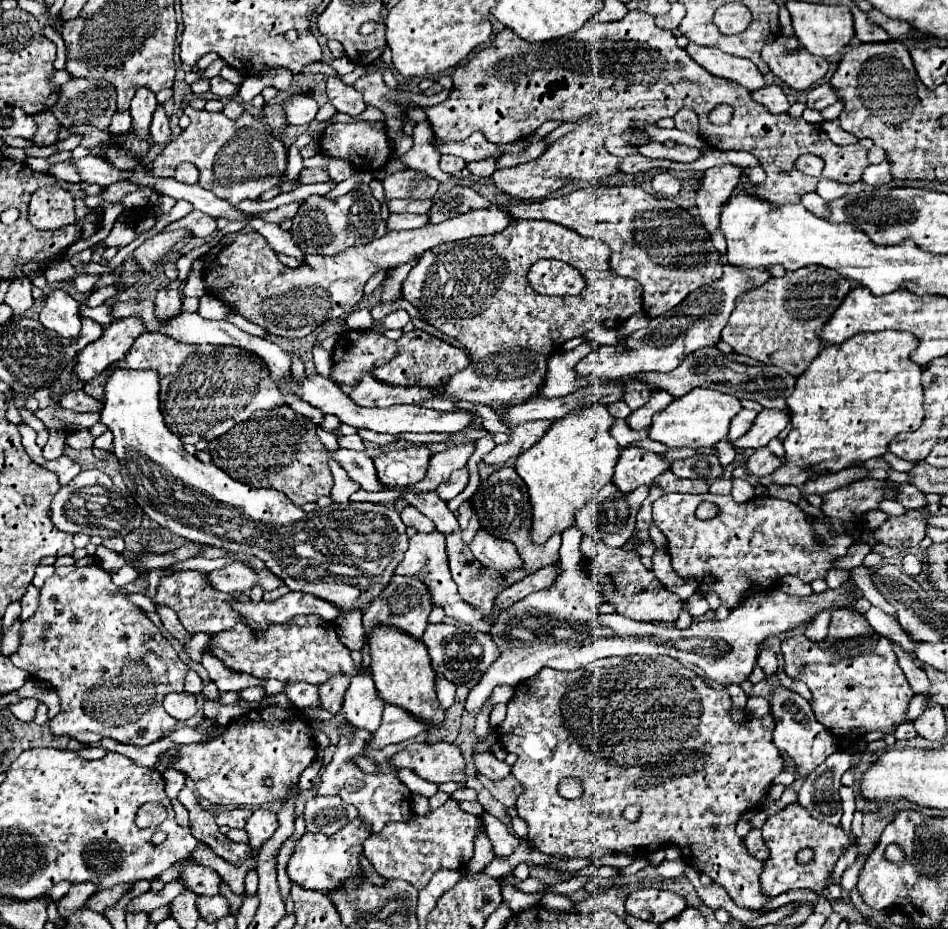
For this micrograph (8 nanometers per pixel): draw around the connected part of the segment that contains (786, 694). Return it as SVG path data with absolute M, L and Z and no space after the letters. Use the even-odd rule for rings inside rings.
M778 686L772 692L772 714L774 714L774 722L776 722L774 744L778 746L778 750L786 752L794 760L794 764L798 768L796 778L806 778L832 752L836 752L834 736L824 726L820 726L820 722L816 722L814 712L810 708L810 702L804 700L802 696L798 696L798 694L794 694L794 692Z

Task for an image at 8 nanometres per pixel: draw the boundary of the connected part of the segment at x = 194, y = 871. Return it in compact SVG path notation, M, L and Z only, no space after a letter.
M198 864L184 866L178 872L178 880L198 896L212 896L218 892L220 886L220 876L214 870Z

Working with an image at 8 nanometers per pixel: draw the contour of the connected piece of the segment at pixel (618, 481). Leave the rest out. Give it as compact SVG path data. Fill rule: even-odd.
M624 448L620 450L620 458L614 468L614 486L620 492L632 492L638 486L650 486L656 476L668 470L670 464L662 460L660 454L652 454L644 448Z

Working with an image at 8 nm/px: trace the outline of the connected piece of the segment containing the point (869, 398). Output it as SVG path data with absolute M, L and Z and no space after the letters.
M888 330L888 332L874 332L874 334L870 334L870 332L856 334L856 336L848 338L846 342L842 342L840 346L822 348L820 354L816 356L816 360L808 366L808 370L806 370L802 376L798 376L796 388L794 388L794 392L792 392L790 398L788 398L788 412L790 412L792 430L790 430L790 434L788 434L786 440L784 440L784 450L786 450L784 458L786 458L786 462L784 462L780 468L776 468L776 470L772 472L772 478L774 478L778 484L800 486L800 484L804 484L806 480L810 480L812 476L826 474L826 472L834 474L834 472L840 472L840 470L844 470L844 468L858 466L858 464L862 464L862 462L866 462L866 460L870 460L870 458L880 458L880 456L884 456L884 454L888 452L888 444L892 442L892 438L894 438L896 434L916 430L916 428L920 426L920 422L922 422L922 416L924 416L924 408L922 408L924 388L922 388L922 384L920 384L922 368L910 360L910 352L916 348L916 344L918 344L918 342L916 342L916 338L914 338L912 334Z

